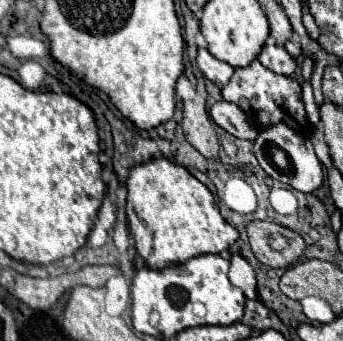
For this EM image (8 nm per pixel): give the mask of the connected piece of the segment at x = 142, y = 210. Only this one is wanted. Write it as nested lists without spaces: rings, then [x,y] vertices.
[[[154,158],[134,166],[126,188],[128,230],[138,254],[152,270],[164,270],[202,254],[222,254],[238,240],[238,232],[220,216],[212,192],[174,160]]]

